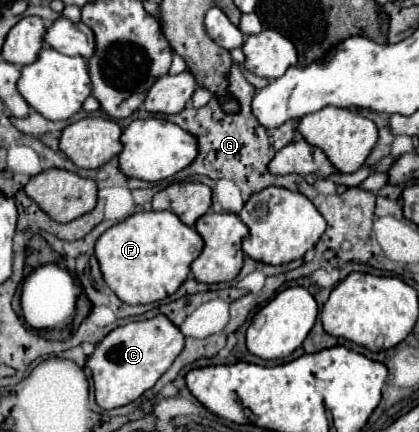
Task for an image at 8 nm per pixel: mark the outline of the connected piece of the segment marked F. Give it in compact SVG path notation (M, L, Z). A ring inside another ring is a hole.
M171 211L133 213L127 219L123 219L121 223L109 227L109 231L105 231L101 235L101 239L97 239L97 243L95 243L95 255L97 255L105 283L123 303L129 303L129 305L153 303L153 301L161 301L161 299L173 295L179 289L179 285L187 279L189 265L199 257L201 249L203 249L201 235L193 227L187 227Z

